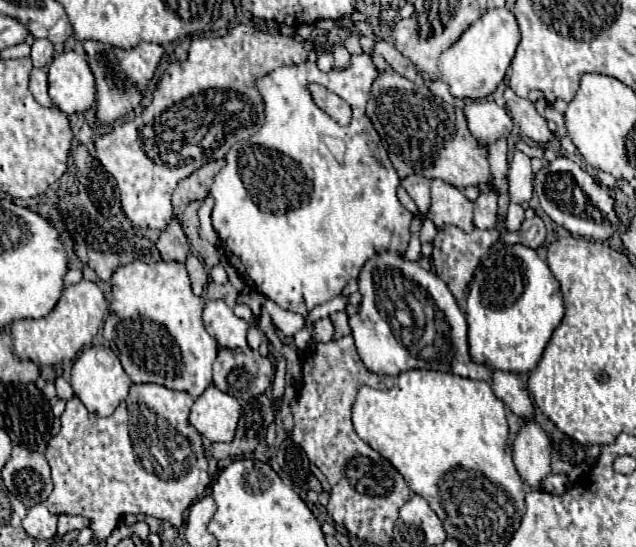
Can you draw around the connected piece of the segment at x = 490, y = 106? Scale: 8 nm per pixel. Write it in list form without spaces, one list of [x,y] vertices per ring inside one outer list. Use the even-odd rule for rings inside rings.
[[[434,80],[432,84],[428,86],[434,86],[430,88],[436,96],[444,98],[446,102],[452,102],[454,106],[460,106],[464,108],[466,112],[466,118],[468,118],[468,128],[472,130],[472,136],[476,136],[480,142],[484,142],[486,146],[492,144],[496,138],[504,136],[508,138],[510,132],[512,132],[512,118],[510,114],[506,112],[506,108],[502,106],[496,106],[494,102],[488,102],[488,100],[482,100],[482,102],[470,102],[470,100],[456,100],[448,94],[448,88],[442,80]]]

